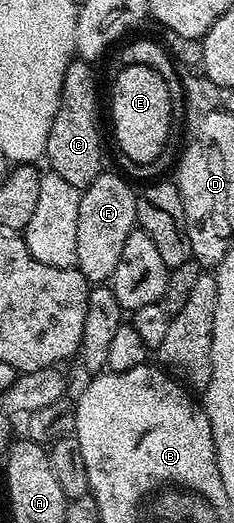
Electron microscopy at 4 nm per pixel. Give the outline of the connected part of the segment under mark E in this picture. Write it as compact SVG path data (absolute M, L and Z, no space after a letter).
M128 63L118 69L111 87L111 127L115 130L115 143L129 162L151 163L166 149L171 135L169 89L161 81L161 73L149 69L149 65Z

